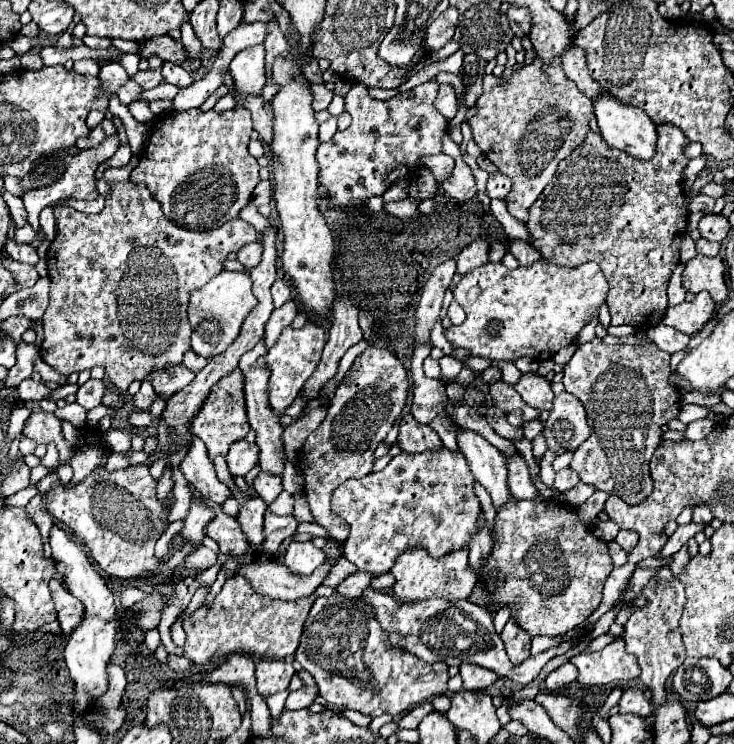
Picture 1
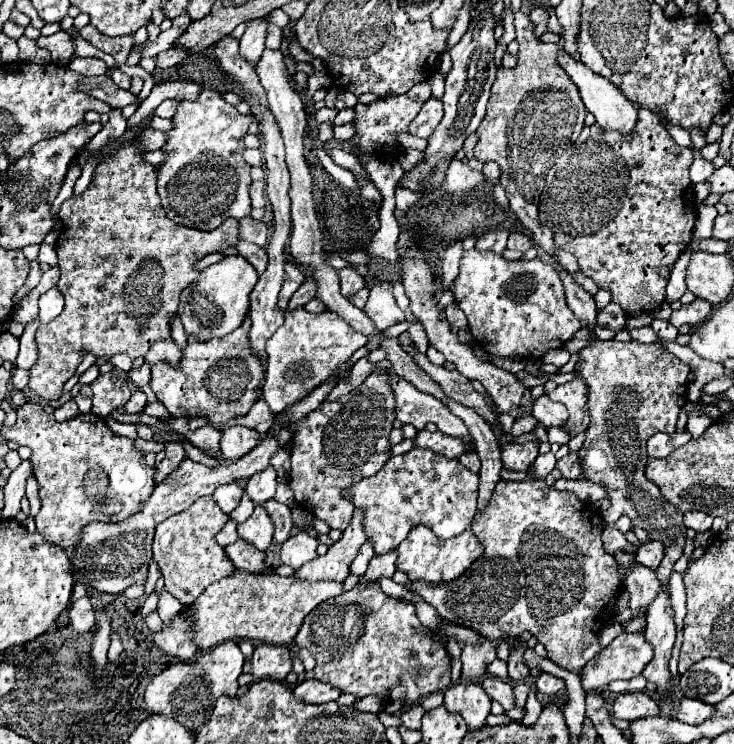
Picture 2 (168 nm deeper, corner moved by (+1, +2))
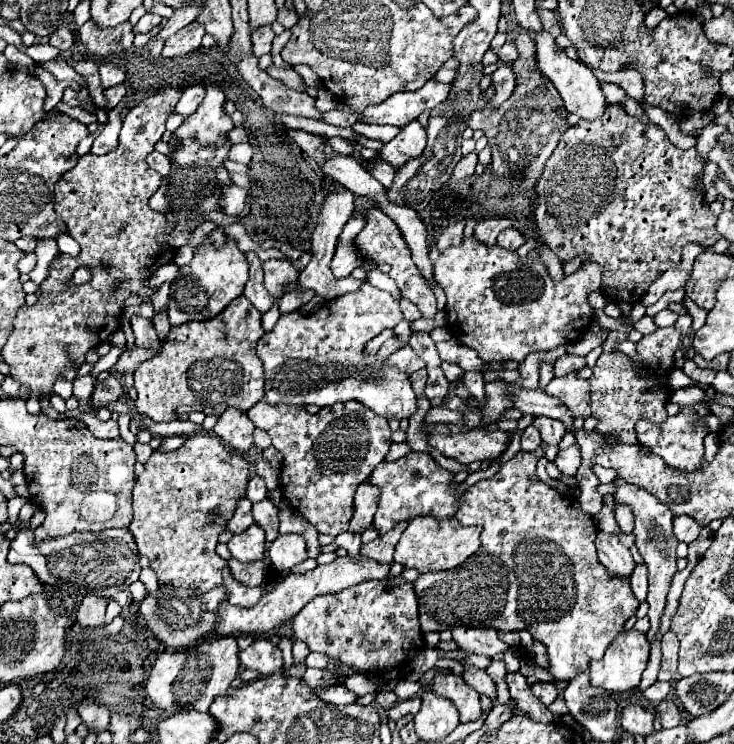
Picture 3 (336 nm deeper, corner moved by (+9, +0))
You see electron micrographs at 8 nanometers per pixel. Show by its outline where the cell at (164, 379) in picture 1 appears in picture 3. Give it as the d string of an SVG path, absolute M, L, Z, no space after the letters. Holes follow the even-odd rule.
M134 314L134 316L130 316L130 324L132 324L134 336L136 336L136 346L142 346L142 348L160 348L160 342L156 338L152 320Z

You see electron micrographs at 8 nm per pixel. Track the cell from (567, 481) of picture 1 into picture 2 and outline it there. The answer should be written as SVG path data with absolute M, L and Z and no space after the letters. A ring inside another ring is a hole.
M578 454L564 456L562 460L556 462L556 468L562 472L564 478L580 478L580 474L582 474L582 468L580 468L580 462L578 462Z

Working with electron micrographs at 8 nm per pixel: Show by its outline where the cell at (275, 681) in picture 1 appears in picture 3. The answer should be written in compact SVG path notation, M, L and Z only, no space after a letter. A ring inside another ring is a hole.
M266 638L254 640L246 650L238 654L240 664L260 672L262 676L270 676L282 668L282 652Z

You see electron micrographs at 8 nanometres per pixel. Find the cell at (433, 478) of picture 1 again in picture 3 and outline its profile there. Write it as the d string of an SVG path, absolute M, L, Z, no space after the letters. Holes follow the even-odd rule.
M410 452L408 456L396 462L382 462L372 472L372 482L376 482L376 486L380 486L382 490L378 512L374 518L374 528L380 534L386 534L388 530L392 530L392 526L396 526L396 522L412 520L420 514L432 514L436 518L454 518L456 500L460 500L460 496L454 494L456 486L452 486L450 480L452 480L452 474L440 468L430 458L430 454Z

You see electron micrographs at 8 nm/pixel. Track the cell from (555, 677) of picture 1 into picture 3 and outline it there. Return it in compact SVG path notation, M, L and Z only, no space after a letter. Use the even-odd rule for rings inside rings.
M536 682L536 684L532 686L532 692L534 692L534 696L536 696L544 706L550 706L550 704L556 700L556 696L558 696L556 686L554 686L554 684L544 684L544 682Z

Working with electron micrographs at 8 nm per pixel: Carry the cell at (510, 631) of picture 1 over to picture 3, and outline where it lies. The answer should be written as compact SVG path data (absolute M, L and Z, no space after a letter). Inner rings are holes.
M520 672L508 674L506 684L508 684L510 696L512 696L514 708L528 714L534 722L542 722L542 724L554 722L554 714L546 706L540 706L540 702L536 702L536 696L532 694L530 686L526 684L526 678Z

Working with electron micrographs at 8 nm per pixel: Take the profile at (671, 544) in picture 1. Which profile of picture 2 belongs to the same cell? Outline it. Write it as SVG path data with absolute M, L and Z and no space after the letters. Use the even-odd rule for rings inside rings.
M650 540L648 544L640 546L638 552L636 552L636 560L640 564L644 564L644 566L654 568L654 570L658 568L658 564L660 564L662 558L664 558L664 546L660 542L656 542L656 540Z

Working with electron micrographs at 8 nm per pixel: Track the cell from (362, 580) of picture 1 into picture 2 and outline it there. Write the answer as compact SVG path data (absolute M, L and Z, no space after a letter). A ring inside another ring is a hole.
M396 550L384 554L384 556L374 556L368 564L366 574L360 578L358 588L368 588L368 584L378 582L380 578L390 578L396 572L394 562L396 562Z

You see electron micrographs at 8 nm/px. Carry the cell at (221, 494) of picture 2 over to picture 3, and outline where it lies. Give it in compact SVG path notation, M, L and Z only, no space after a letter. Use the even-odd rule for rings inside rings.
M242 498L236 506L236 514L232 516L232 522L228 522L228 530L232 534L242 534L244 530L248 530L254 524L250 510L252 510L252 502L248 498Z

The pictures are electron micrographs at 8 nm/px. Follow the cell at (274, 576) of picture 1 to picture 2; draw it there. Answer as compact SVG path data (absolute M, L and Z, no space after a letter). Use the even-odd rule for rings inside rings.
M354 512L350 526L344 530L342 538L334 542L324 556L318 556L304 564L304 568L294 572L294 578L318 582L318 580L334 580L342 582L348 576L348 566L356 558L358 548L366 542L366 536L362 532L360 524L360 512Z

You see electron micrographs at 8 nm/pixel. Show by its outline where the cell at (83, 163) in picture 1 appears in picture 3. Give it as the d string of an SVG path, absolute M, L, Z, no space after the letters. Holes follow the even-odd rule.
M118 84L118 86L112 86L112 88L104 90L108 106L116 106L124 98L124 94L126 94L126 86L124 84Z

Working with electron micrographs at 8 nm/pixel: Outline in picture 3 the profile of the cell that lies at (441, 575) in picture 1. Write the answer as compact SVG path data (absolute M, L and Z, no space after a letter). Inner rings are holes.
M416 516L414 520L410 520L400 542L396 544L394 562L402 564L404 568L416 568L420 574L456 568L478 550L480 532L480 526L460 526L456 518L438 520L432 516Z

